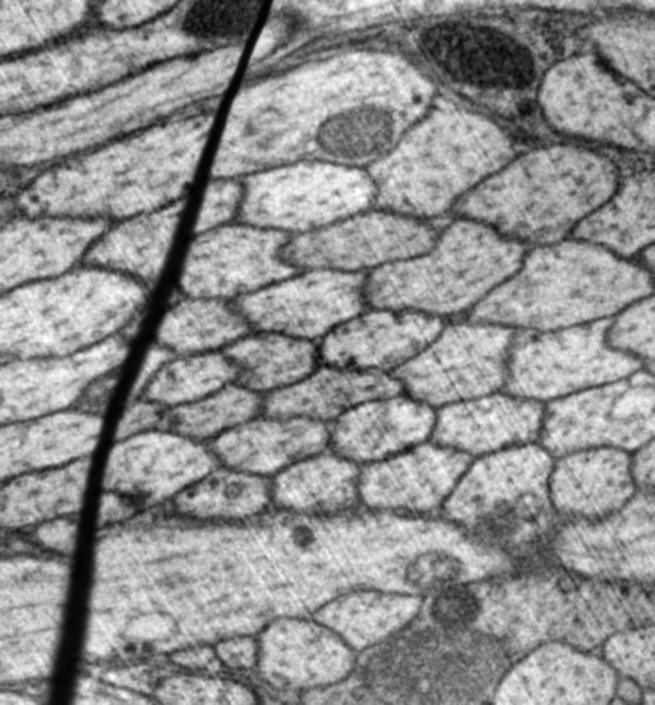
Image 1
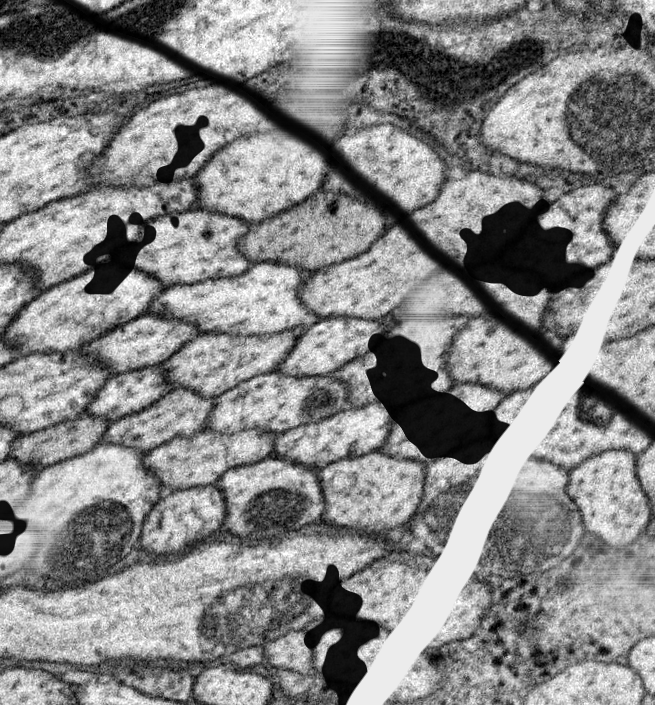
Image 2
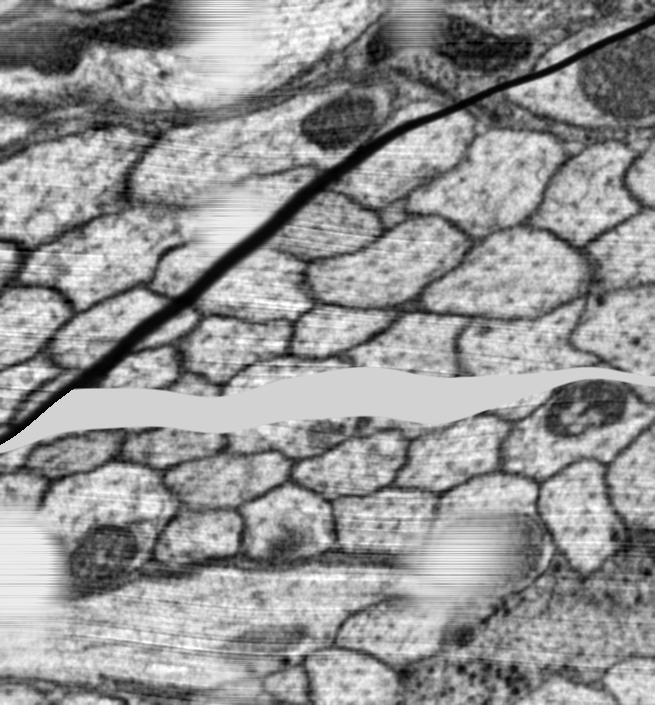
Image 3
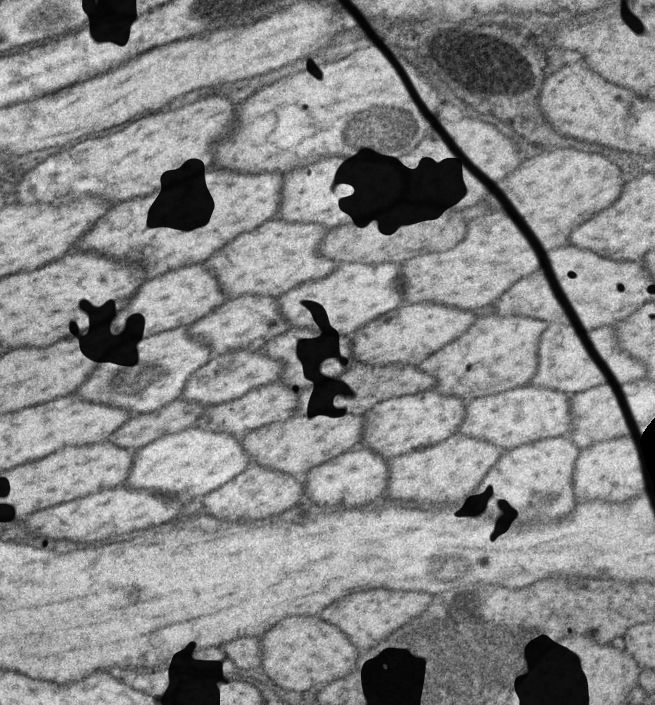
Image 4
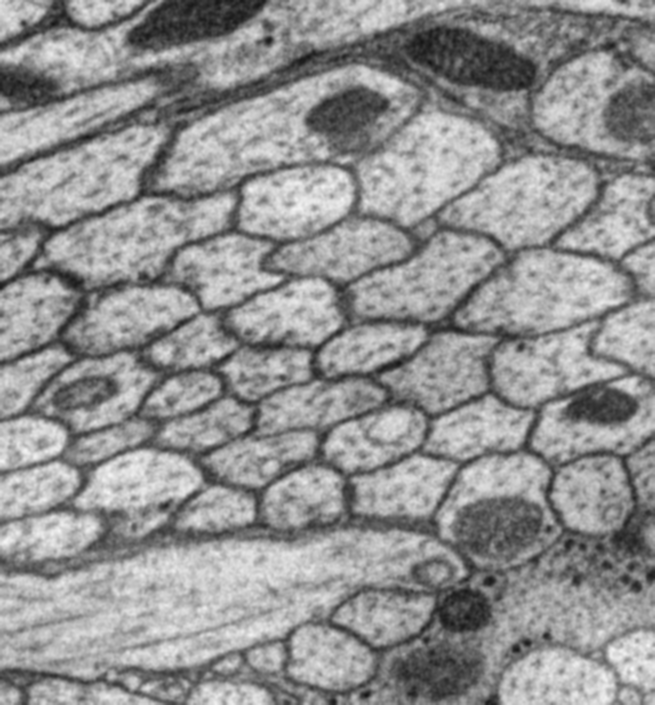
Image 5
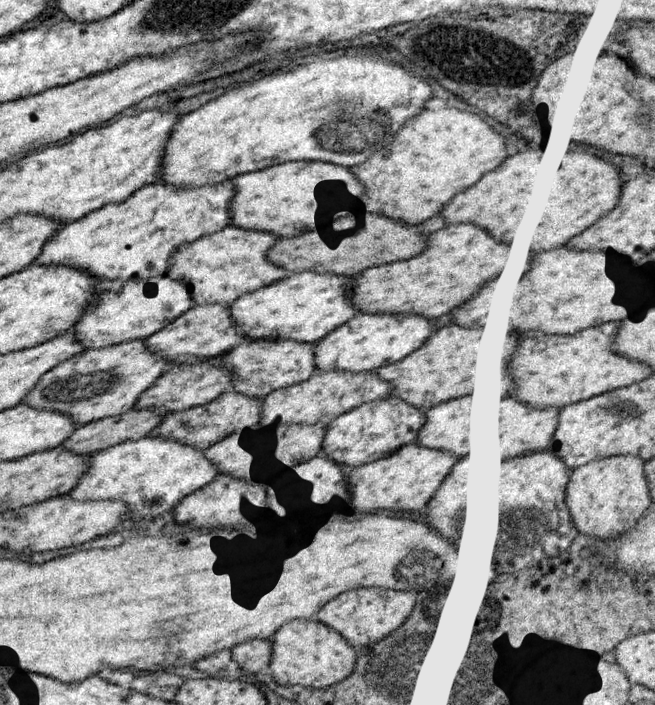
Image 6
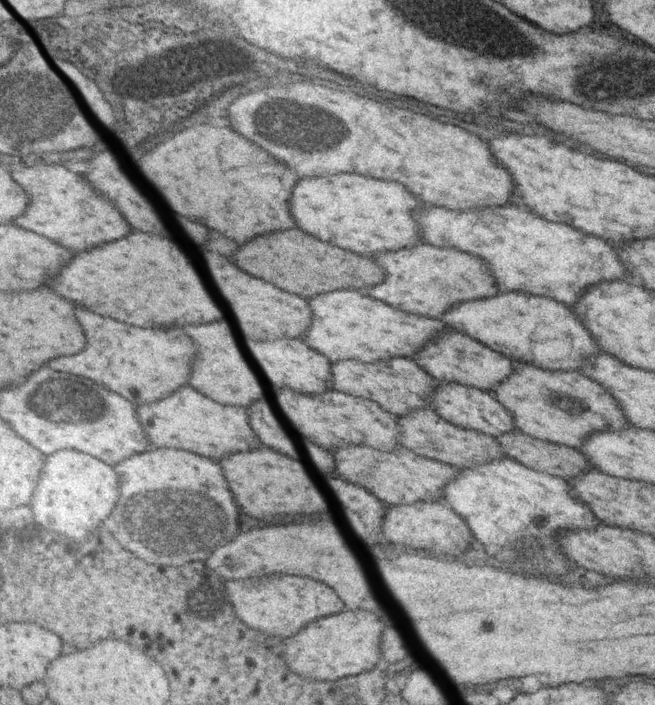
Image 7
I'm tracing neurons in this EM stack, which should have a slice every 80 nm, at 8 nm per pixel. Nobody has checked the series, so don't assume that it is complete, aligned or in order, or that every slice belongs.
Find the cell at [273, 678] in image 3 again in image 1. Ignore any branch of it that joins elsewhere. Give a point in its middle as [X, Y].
[237, 653]

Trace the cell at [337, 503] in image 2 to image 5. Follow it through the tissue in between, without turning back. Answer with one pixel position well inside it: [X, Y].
[408, 491]

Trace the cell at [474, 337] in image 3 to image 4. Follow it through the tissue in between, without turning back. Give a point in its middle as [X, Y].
[572, 359]

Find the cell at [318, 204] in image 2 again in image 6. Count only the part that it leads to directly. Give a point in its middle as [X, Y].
[363, 240]

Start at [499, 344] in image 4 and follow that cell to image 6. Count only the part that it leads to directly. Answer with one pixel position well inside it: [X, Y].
[450, 364]

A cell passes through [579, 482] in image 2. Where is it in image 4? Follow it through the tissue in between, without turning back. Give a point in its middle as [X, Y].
[615, 470]

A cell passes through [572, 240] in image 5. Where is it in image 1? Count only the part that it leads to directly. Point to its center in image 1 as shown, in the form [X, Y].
[639, 213]

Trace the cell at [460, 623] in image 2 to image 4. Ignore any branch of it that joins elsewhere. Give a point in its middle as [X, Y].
[367, 617]

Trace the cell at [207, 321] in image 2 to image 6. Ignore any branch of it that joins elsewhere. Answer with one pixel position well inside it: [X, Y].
[304, 307]

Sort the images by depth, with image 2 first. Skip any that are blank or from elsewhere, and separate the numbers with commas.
2, 3, 7, 5, 6, 1, 4

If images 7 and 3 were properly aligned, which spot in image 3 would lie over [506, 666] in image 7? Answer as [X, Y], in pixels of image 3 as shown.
[132, 671]

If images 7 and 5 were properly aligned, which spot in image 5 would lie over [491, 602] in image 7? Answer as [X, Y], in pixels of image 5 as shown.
[148, 592]

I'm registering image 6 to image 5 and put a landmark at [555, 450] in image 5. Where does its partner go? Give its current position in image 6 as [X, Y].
[569, 454]

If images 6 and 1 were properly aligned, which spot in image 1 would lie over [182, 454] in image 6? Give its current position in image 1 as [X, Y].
[171, 452]

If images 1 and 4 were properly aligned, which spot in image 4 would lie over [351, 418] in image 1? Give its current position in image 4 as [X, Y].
[373, 415]

